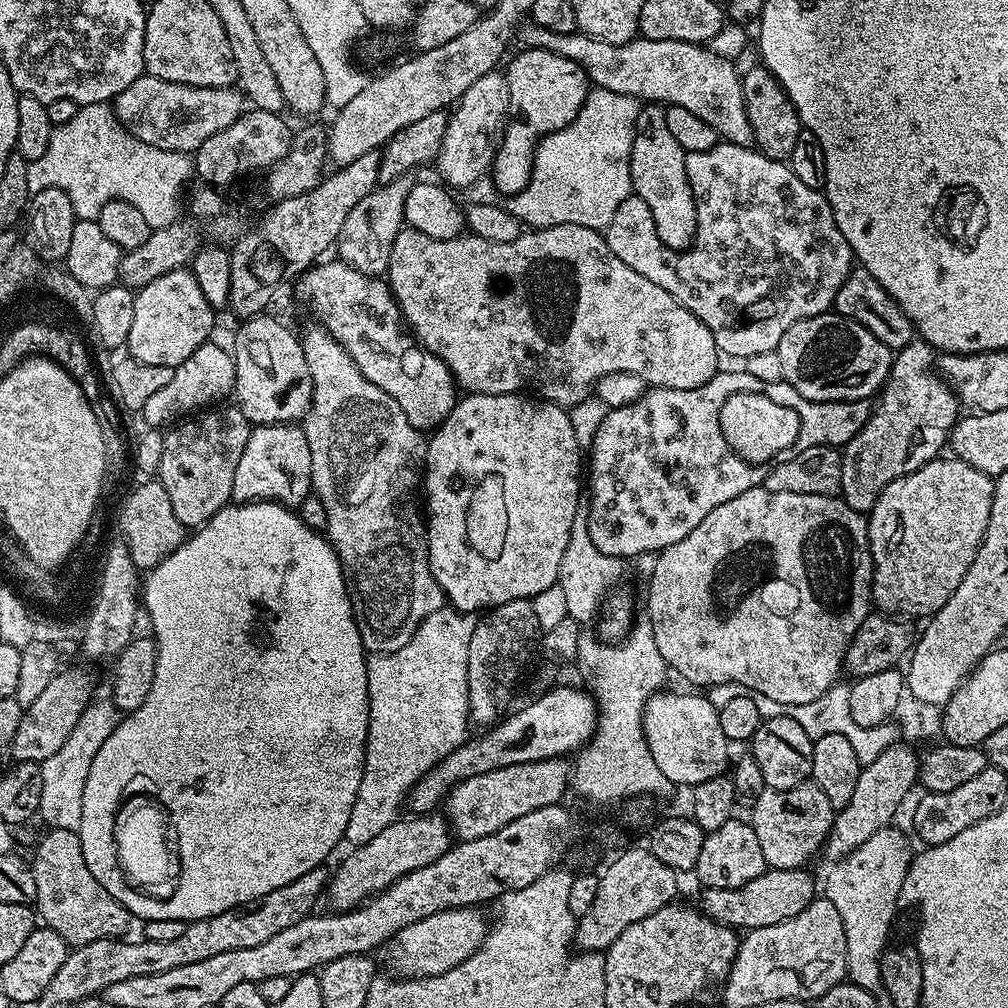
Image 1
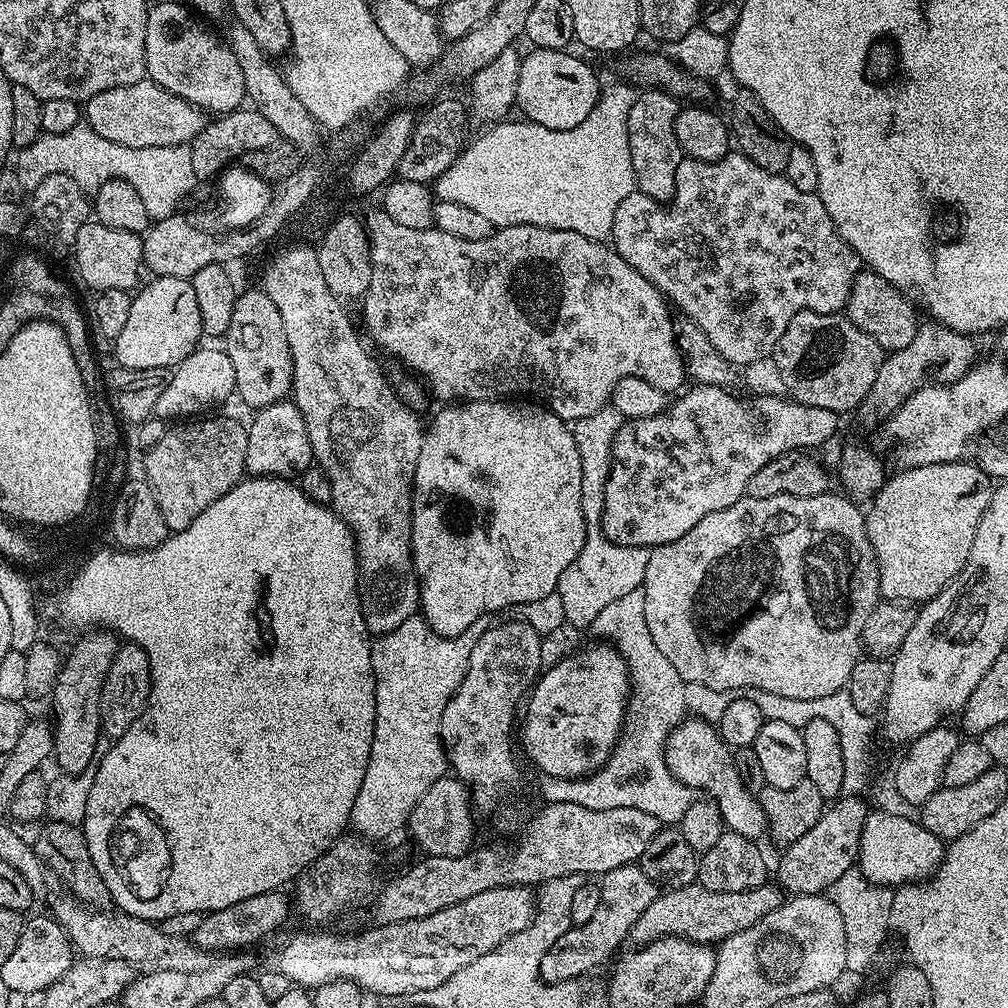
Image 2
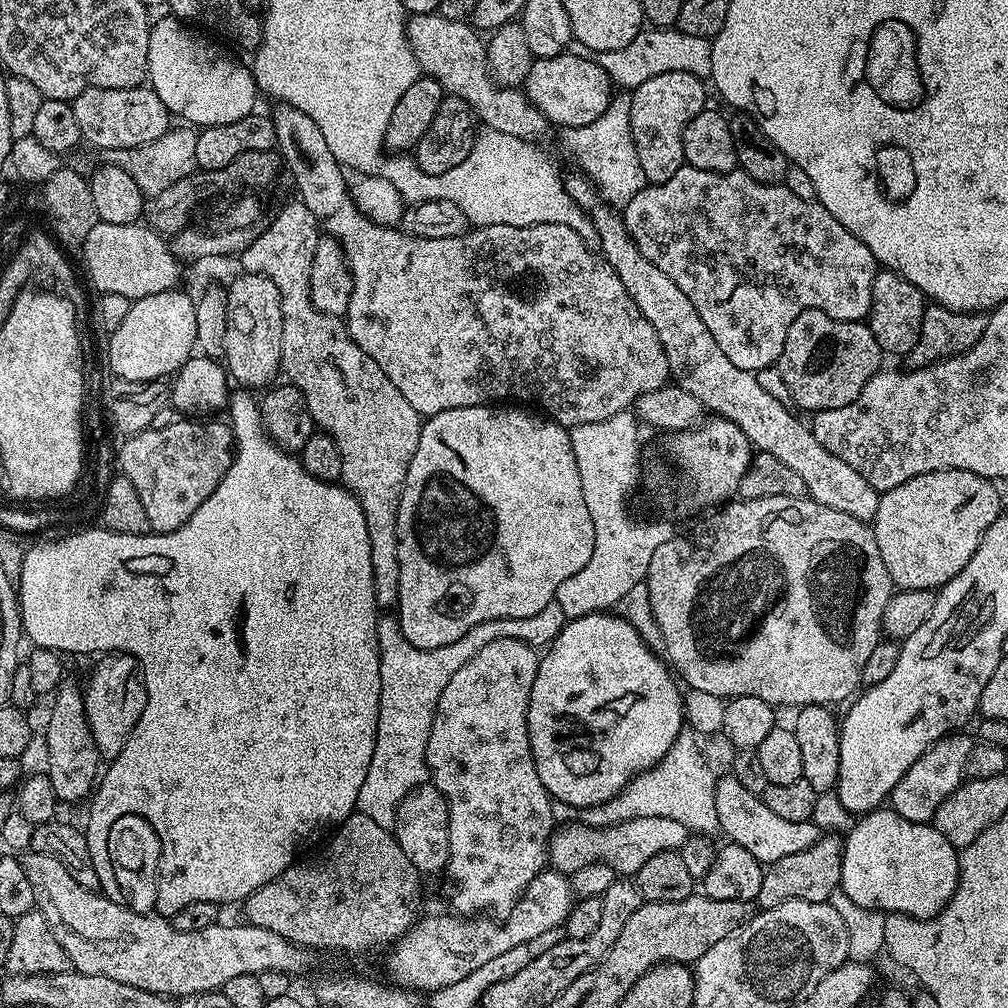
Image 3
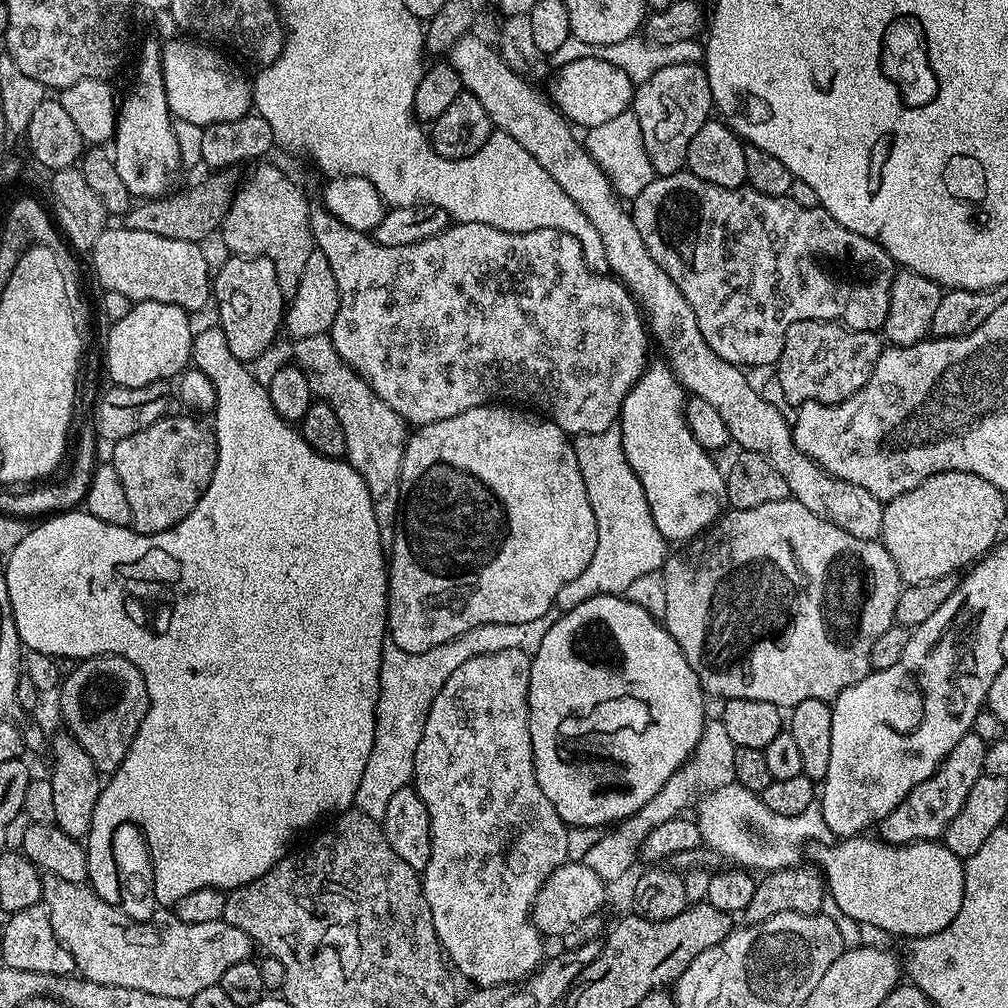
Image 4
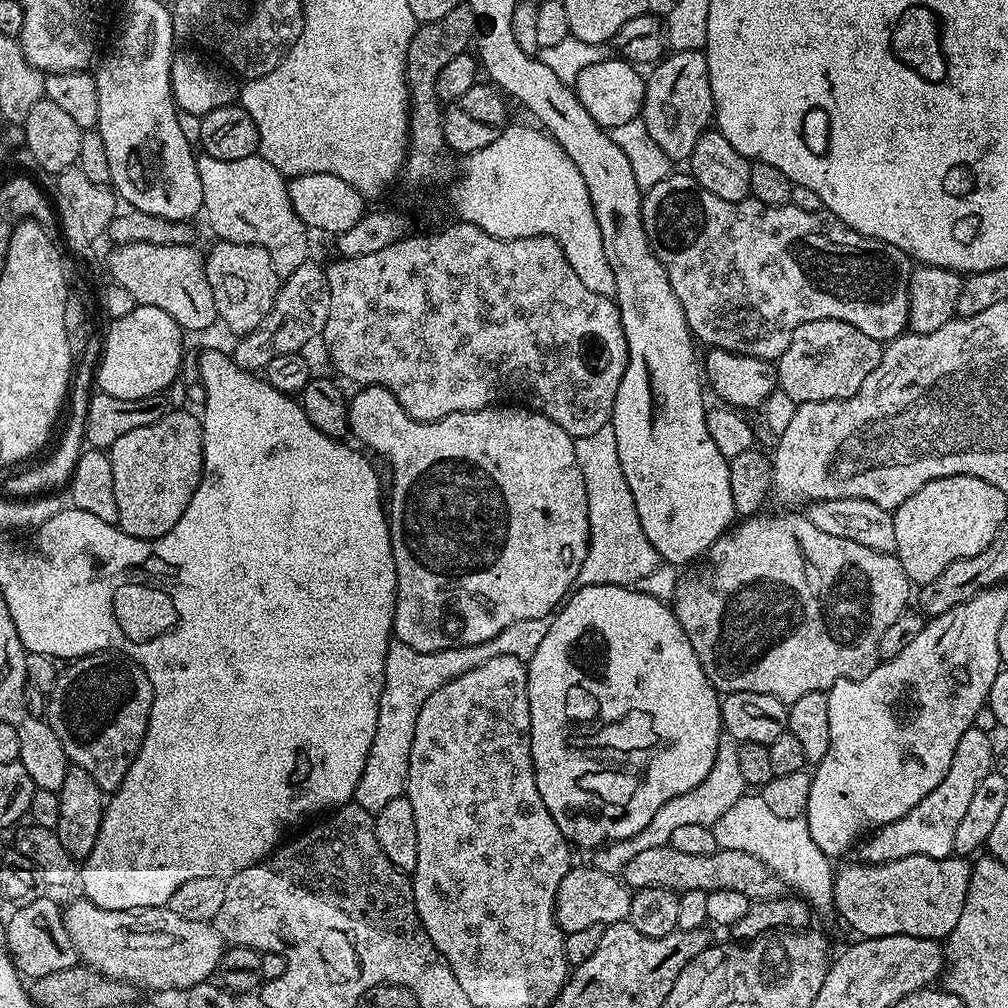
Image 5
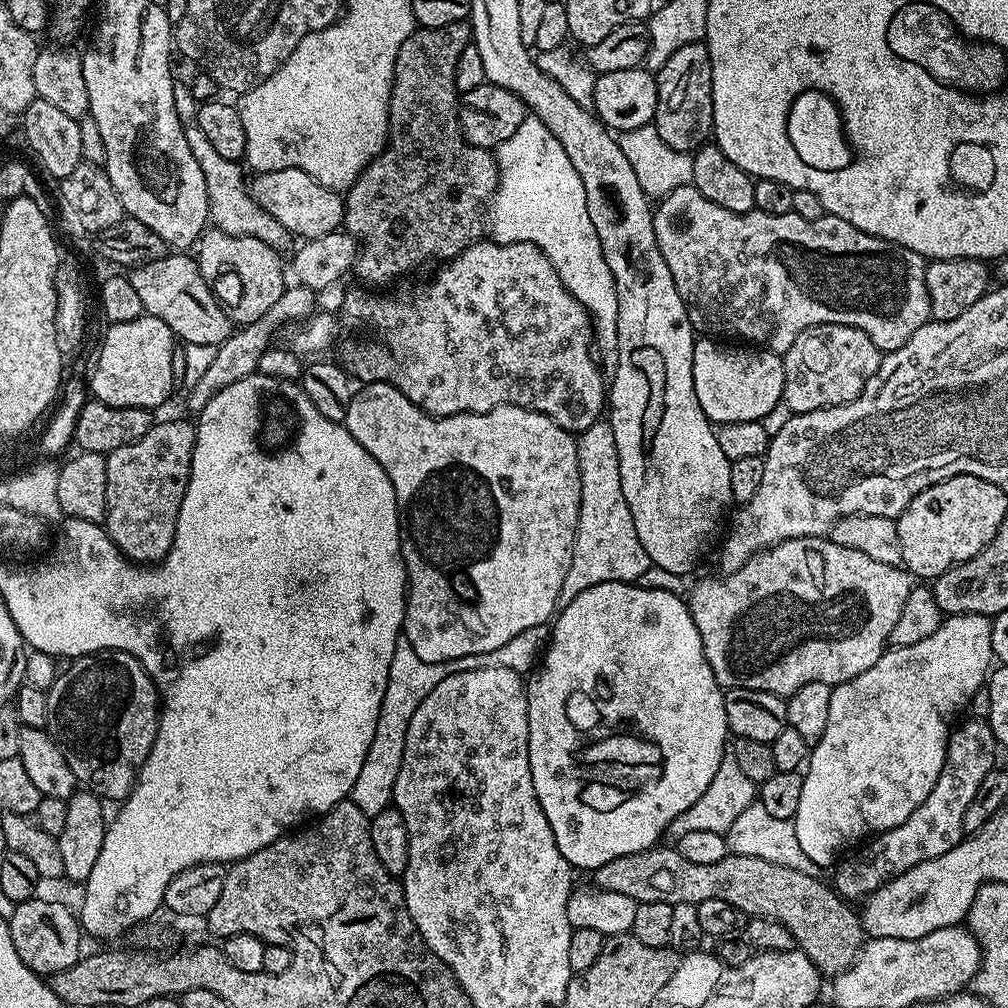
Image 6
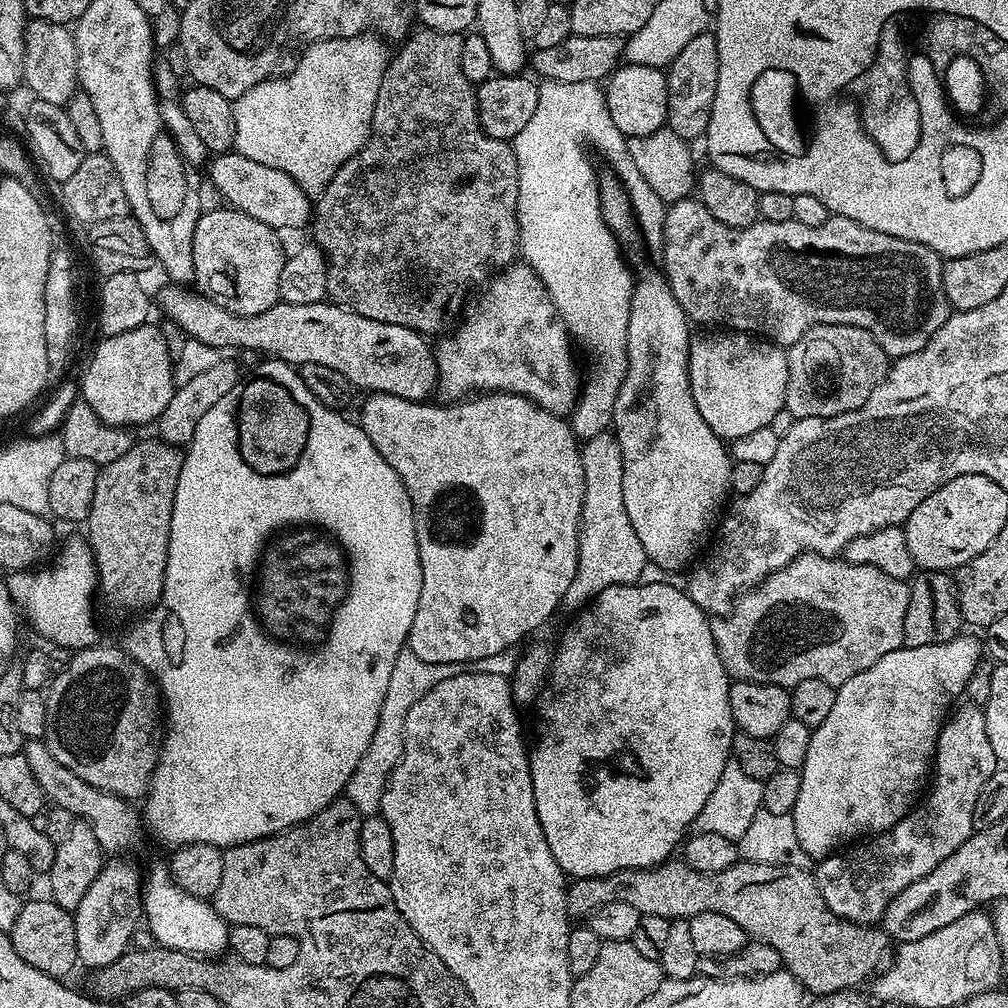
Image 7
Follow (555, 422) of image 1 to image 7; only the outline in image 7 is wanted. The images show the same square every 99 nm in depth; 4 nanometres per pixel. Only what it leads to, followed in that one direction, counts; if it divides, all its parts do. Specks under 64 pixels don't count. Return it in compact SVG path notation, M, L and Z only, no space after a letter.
M486 392L473 395L459 402L421 402L398 398L392 394L371 393L360 408L360 429L374 442L374 450L390 462L394 474L402 478L410 506L414 510L414 530L418 538L418 562L422 562L422 594L418 594L418 614L414 614L414 626L410 626L407 651L413 652L422 662L435 664L459 664L467 666L478 658L490 658L490 654L515 649L523 636L540 628L564 603L566 590L574 582L574 570L578 570L580 553L580 515L584 501L584 475L582 474L581 445L572 433L572 425L565 417L550 414L527 396L515 396L509 392Z

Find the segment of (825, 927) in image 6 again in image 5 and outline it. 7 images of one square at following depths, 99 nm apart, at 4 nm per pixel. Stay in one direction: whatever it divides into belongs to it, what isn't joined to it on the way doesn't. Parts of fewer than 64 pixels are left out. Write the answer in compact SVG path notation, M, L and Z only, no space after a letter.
M670 846L655 848L654 850L642 850L642 854L638 854L638 858L634 858L628 863L626 883L632 890L637 888L669 888L677 894L690 890L702 890L707 893L714 890L738 890L738 894L744 894L750 902L775 900L786 888L783 882L765 864L758 862L758 858L754 858L754 854L746 854L743 850L721 848L714 854L682 854L682 850L674 850Z

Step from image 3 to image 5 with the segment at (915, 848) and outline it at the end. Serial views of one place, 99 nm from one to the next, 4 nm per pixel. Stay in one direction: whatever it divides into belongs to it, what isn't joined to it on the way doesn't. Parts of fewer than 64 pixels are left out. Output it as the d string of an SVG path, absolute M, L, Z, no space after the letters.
M955 854L935 860L929 856L898 858L885 864L855 862L834 873L832 896L839 919L852 924L860 938L870 936L921 936L927 940L943 941L958 926L958 914L968 893L968 879L972 873L969 861Z

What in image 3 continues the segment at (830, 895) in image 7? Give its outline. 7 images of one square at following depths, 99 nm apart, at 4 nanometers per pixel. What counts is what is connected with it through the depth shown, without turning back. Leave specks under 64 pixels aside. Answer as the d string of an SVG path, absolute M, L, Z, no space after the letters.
M957 730L943 736L926 750L926 754L922 754L922 758L918 758L918 762L914 762L914 766L910 766L910 770L906 770L906 774L902 774L890 797L892 811L906 818L906 822L926 824L932 821L938 806L942 806L942 802L946 802L946 798L950 798L950 794L954 794L954 790L966 779L966 762L974 743L973 737L966 733Z

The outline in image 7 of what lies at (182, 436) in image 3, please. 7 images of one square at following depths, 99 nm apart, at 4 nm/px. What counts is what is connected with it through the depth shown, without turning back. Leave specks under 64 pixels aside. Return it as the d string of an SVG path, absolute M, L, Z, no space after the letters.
M159 438L144 440L133 443L132 449L122 458L117 458L114 462L103 465L98 474L98 486L94 486L94 502L90 506L90 514L86 521L88 533L86 539L92 548L92 562L94 565L94 576L98 581L98 596L105 600L116 612L136 612L144 614L156 607L160 602L160 595L164 589L164 575L168 565L168 547L170 546L170 522L172 521L172 511L174 510L174 494L178 490L178 474L182 474L182 462L184 452L175 444L166 444Z

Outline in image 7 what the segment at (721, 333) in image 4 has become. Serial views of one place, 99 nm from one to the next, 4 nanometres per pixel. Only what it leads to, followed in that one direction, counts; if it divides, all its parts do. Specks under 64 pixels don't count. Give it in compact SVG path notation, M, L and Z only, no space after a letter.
M687 198L667 205L663 252L662 275L668 281L674 298L680 303L682 310L693 325L716 323L716 326L747 332L757 338L763 338L781 346L791 346L794 342L798 342L798 338L802 338L802 334L806 334L806 330L819 324L849 324L869 332L878 342L878 346L882 346L882 350L889 358L899 358L922 350L922 346L926 346L926 342L930 342L932 335L948 321L950 315L950 305L942 286L944 260L937 252L913 240L894 238L890 234L870 230L845 216L829 215L828 220L822 222L822 226L802 226L802 222L793 219L786 222L757 219L756 223L751 224L749 228L731 228L718 222L718 218L714 218L714 214L710 214L710 210L706 210L706 206L700 203L699 199Z

